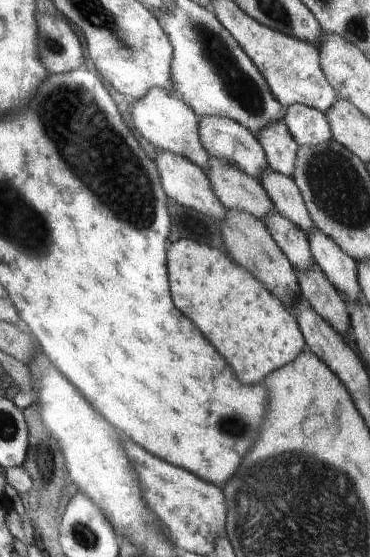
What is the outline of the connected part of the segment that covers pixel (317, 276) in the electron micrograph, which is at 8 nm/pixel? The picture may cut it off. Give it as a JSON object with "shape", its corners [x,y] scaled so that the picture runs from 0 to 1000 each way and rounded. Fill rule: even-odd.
{"shape":[[[851,474],[838,487],[800,487],[814,513],[814,531],[846,549],[865,569],[924,601],[946,601],[946,566],[935,542],[881,494]]]}

